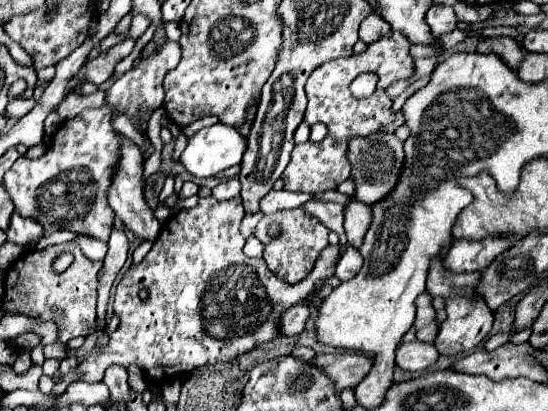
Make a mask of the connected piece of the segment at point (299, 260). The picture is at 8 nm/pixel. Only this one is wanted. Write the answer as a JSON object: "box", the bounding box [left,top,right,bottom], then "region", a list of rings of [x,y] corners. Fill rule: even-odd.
{"box":[255,207,329,283],"region":[[[297,207],[297,209],[289,209],[289,211],[277,211],[277,213],[271,213],[271,215],[265,215],[259,225],[255,227],[255,237],[265,245],[263,249],[263,259],[267,261],[269,269],[285,283],[299,283],[303,281],[309,273],[311,273],[311,267],[315,265],[315,259],[319,257],[319,253],[329,245],[327,241],[327,235],[329,235],[329,229],[313,215],[305,213],[303,207]],[[277,221],[281,227],[283,227],[283,233],[275,239],[267,239],[265,243],[265,229],[269,223]]]}

